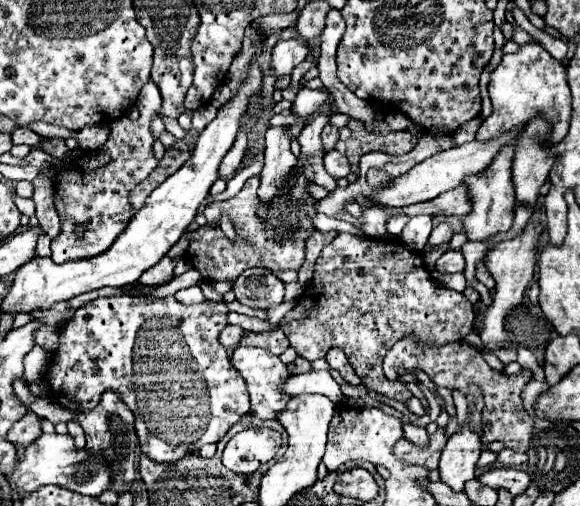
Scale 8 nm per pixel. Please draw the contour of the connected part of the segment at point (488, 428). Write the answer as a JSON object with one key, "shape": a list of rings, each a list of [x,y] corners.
{"shape":[[[408,335],[388,349],[388,355],[384,357],[384,375],[390,381],[394,381],[400,377],[402,371],[416,371],[416,369],[424,371],[436,387],[446,387],[450,391],[464,393],[468,399],[468,413],[472,411],[472,403],[474,403],[468,387],[476,385],[484,397],[482,431],[480,431],[482,443],[488,445],[492,441],[500,441],[500,443],[504,443],[504,447],[512,449],[512,451],[518,451],[518,453],[528,451],[528,443],[532,439],[532,429],[534,429],[534,419],[522,407],[520,393],[522,393],[524,385],[532,379],[530,369],[522,369],[516,375],[506,375],[502,371],[494,371],[484,361],[482,353],[464,341],[446,343],[442,347],[436,347],[436,345],[432,347],[432,345],[420,343],[414,335]]]}

